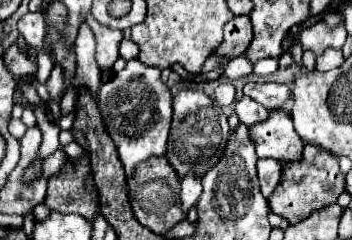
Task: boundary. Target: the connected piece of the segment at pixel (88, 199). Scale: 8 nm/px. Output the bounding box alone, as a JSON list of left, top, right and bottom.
[44,154,100,222]

